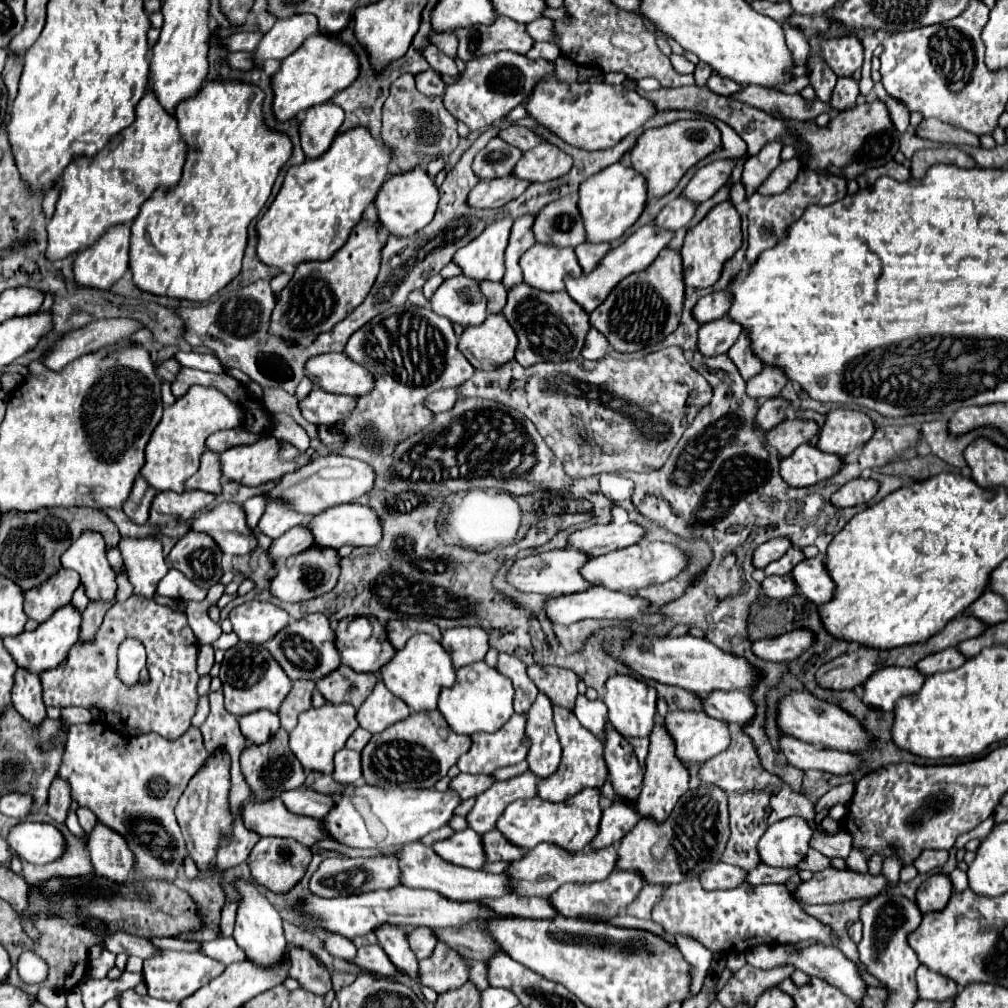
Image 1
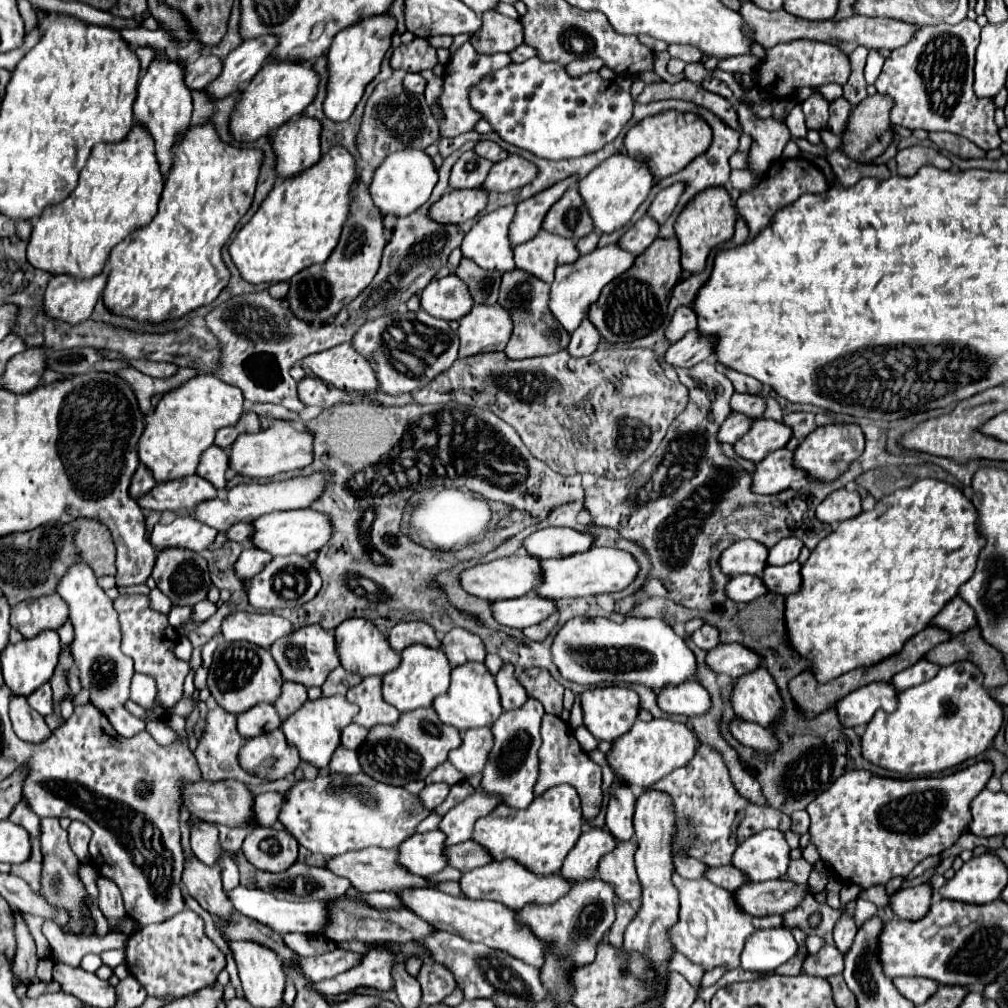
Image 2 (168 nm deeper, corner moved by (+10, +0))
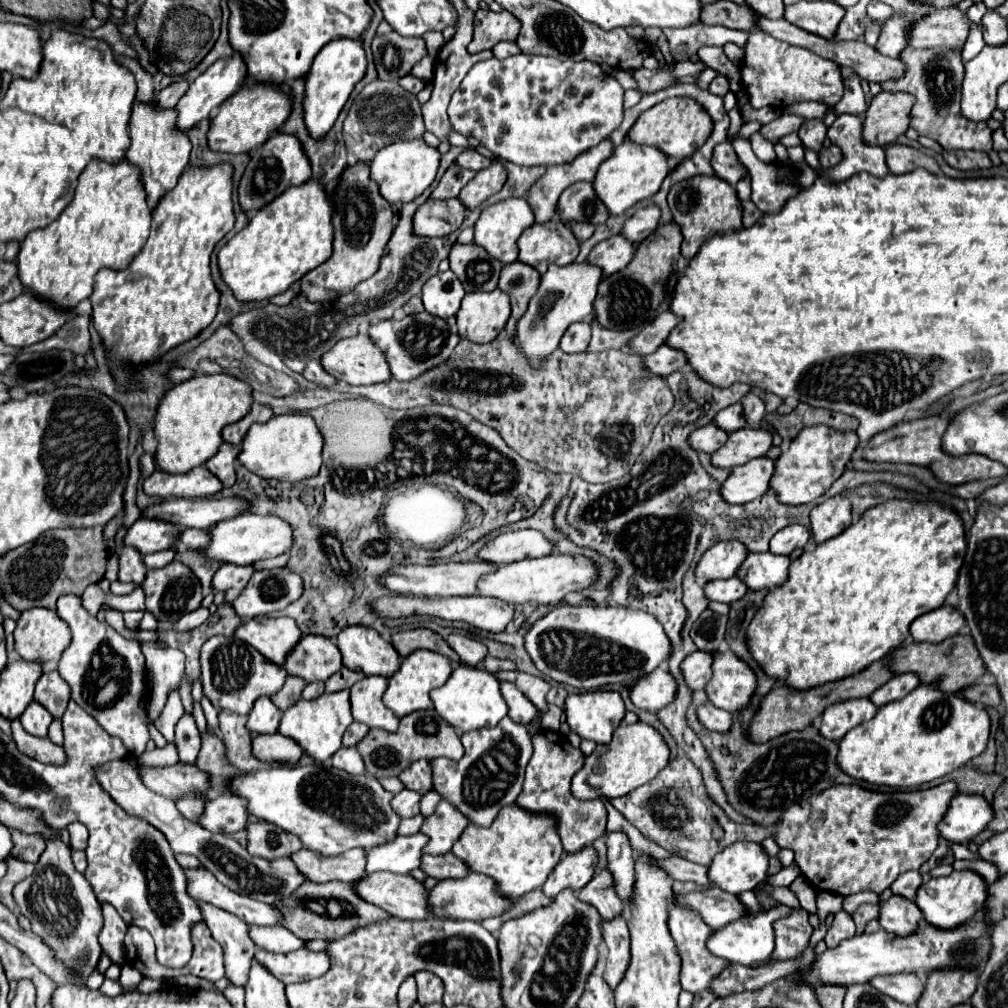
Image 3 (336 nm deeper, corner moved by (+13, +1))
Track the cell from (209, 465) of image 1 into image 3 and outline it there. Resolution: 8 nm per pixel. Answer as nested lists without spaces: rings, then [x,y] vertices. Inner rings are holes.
[[[222,443],[218,453],[214,457],[210,457],[204,465],[206,469],[216,475],[224,487],[232,487],[234,485],[234,479],[236,479],[236,471],[234,471],[234,461],[238,457],[240,449],[236,445],[228,445],[228,443]]]

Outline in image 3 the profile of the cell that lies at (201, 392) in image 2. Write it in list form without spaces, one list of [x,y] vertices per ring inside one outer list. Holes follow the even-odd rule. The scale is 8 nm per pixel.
[[[196,375],[172,387],[154,415],[154,437],[158,441],[154,461],[166,473],[184,473],[202,465],[222,443],[222,429],[240,421],[252,403],[252,389],[228,375]]]

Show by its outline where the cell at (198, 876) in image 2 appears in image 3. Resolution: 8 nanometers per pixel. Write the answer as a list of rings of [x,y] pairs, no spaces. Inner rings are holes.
[[[198,901],[198,907],[204,915],[204,923],[212,931],[212,937],[222,945],[224,949],[224,967],[226,967],[226,977],[234,985],[244,985],[248,979],[248,969],[256,951],[256,945],[252,943],[248,935],[248,925],[224,911],[218,909],[210,903]]]

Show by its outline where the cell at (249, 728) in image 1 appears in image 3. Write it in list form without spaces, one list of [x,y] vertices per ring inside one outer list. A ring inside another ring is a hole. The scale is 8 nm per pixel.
[[[260,697],[248,713],[246,729],[250,733],[276,733],[280,725],[280,711],[270,697]]]

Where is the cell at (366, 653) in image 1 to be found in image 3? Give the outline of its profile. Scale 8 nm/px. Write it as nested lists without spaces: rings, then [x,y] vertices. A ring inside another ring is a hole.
[[[346,627],[338,635],[338,649],[344,667],[364,675],[392,677],[400,667],[400,655],[392,643],[384,641],[378,631],[370,627]]]

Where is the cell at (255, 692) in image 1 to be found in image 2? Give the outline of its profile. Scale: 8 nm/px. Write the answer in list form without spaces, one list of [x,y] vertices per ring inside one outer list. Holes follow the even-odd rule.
[[[227,640],[219,642],[213,654],[213,664],[209,668],[207,688],[211,690],[211,696],[223,710],[231,714],[241,714],[259,702],[273,704],[281,694],[281,686],[283,676],[269,650],[255,646],[251,642],[227,642]]]

